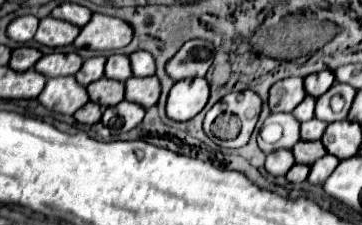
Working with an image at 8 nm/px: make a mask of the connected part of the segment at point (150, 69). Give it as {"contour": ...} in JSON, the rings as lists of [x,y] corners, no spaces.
{"contour":[[[135,51],[129,55],[133,75],[135,77],[149,77],[155,75],[155,59],[151,59],[151,53],[147,51]]]}

